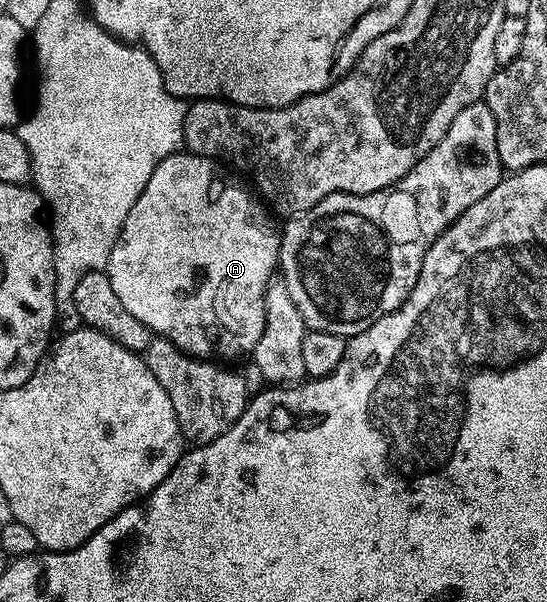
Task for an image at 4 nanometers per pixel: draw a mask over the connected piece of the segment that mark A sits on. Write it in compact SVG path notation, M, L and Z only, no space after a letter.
M185 149L164 157L164 161L160 161L160 165L156 165L152 177L148 177L148 185L144 185L144 193L140 193L140 197L136 197L136 205L132 205L132 209L112 245L112 253L108 257L108 265L105 270L108 281L112 281L112 289L115 291L116 297L120 297L120 305L124 305L124 309L128 309L128 313L132 313L132 317L136 317L136 321L144 321L146 328L155 336L172 341L172 345L176 345L187 355L207 361L230 361L226 359L238 359L241 355L249 356L253 352L255 345L264 333L264 317L266 316L264 301L266 300L266 290L269 289L272 282L270 274L273 271L275 274L276 268L279 266L279 224L276 225L270 220L271 212L268 210L267 204L249 186L246 188L241 187L238 183L233 183L221 169L223 170L215 160L206 159L203 155L191 155Z

